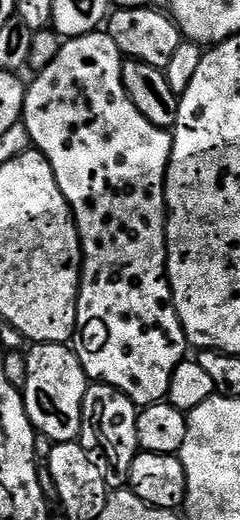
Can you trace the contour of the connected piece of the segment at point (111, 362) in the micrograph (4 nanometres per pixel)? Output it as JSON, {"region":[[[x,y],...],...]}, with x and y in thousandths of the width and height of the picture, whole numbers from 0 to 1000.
{"region":[[[400,58],[350,69],[292,71],[250,90],[238,112],[188,127],[142,148],[133,162],[108,163],[113,179],[96,198],[96,227],[88,237],[113,246],[133,279],[204,312],[221,335],[238,342],[238,358],[254,373],[296,398],[296,412],[313,419],[313,440],[329,446],[329,475],[338,479],[338,521],[329,527],[329,587],[321,588],[321,644],[304,654],[304,675],[325,685],[338,704],[354,712],[367,733],[404,738],[450,738],[504,758],[521,758],[571,781],[658,777],[692,763],[704,735],[721,715],[771,690],[788,677],[779,644],[729,602],[729,585],[713,577],[713,544],[696,540],[696,321],[713,310],[717,256],[688,246],[638,242],[554,196],[538,196],[538,181],[521,181],[521,165],[504,150],[517,106],[496,98],[488,81],[471,81],[463,63],[442,58]]]}

